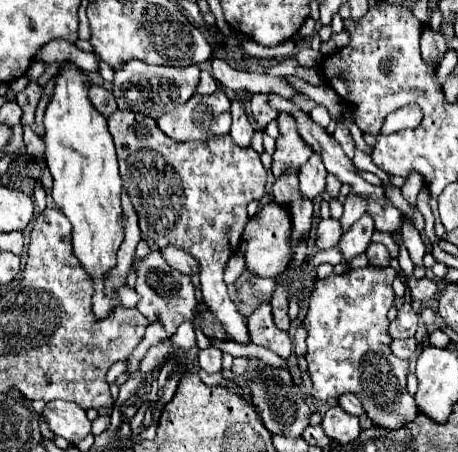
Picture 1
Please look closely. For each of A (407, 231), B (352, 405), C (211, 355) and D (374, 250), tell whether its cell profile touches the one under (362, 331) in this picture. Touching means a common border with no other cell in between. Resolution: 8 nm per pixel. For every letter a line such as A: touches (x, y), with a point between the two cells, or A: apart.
A: apart
B: touches (356, 396)
C: apart
D: touches (378, 268)

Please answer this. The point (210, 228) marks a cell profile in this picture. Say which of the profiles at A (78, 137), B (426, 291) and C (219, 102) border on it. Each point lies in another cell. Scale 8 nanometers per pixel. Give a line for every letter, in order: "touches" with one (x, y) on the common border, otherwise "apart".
A: touches (116, 154)
B: apart
C: touches (186, 141)

